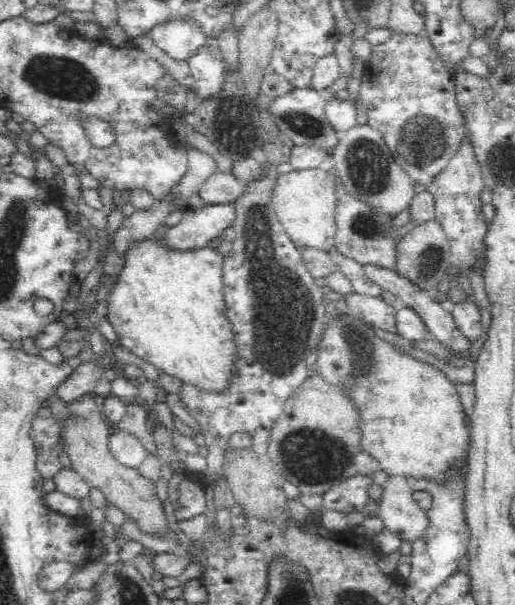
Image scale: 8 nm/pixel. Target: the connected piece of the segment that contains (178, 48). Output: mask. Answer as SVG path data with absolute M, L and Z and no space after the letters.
M167 21L153 28L149 37L159 47L162 54L169 55L175 61L191 59L202 46L210 42L202 29L188 21Z

